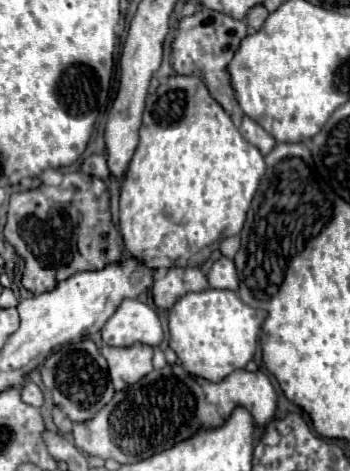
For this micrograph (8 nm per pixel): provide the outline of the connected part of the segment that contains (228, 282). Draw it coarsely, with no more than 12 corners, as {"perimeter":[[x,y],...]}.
{"perimeter":[[219,258],[207,274],[211,288],[237,290],[233,260]]}

